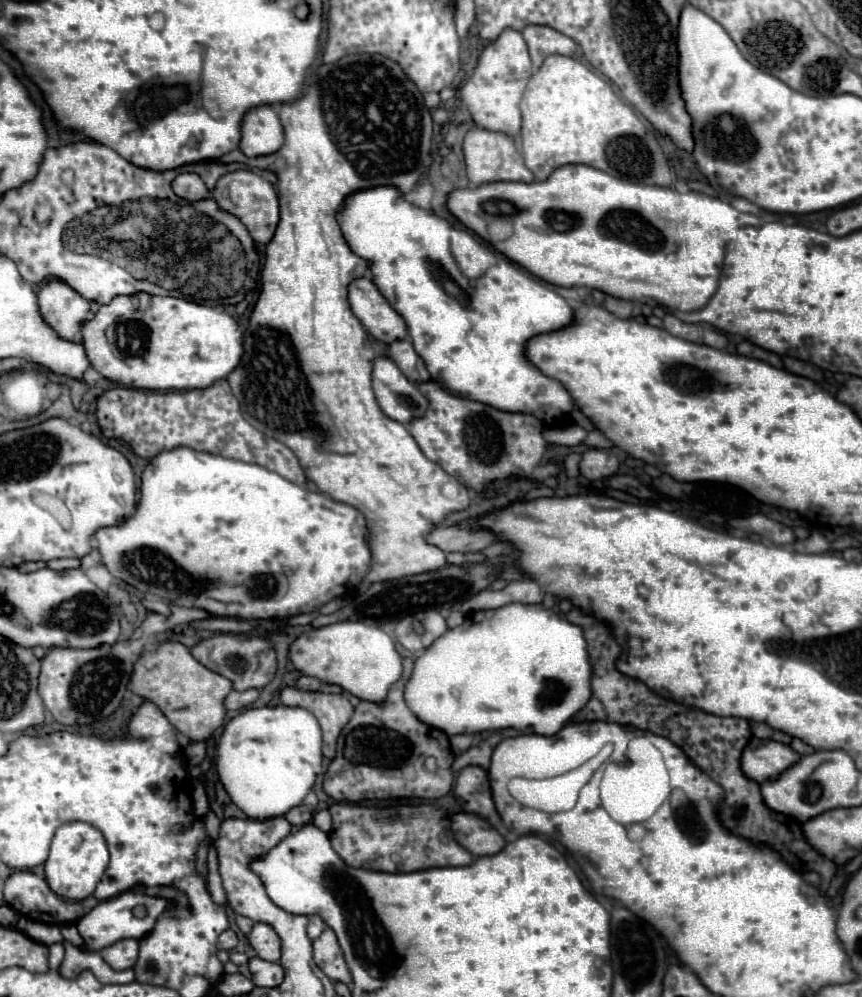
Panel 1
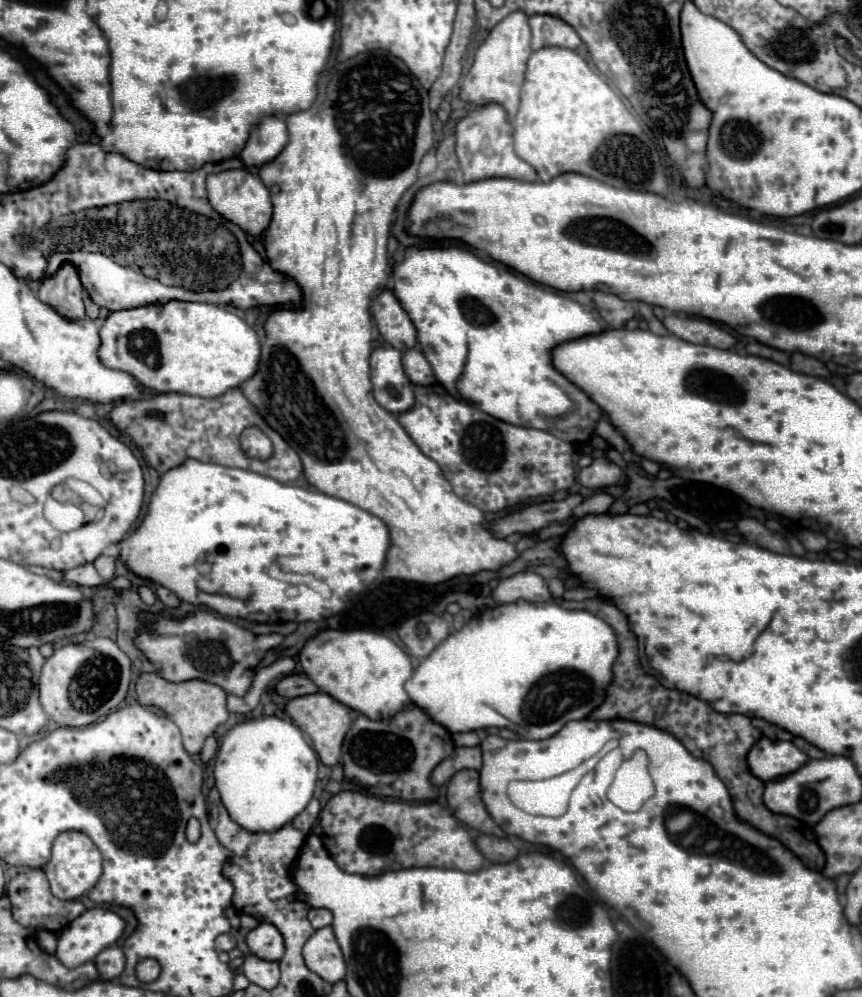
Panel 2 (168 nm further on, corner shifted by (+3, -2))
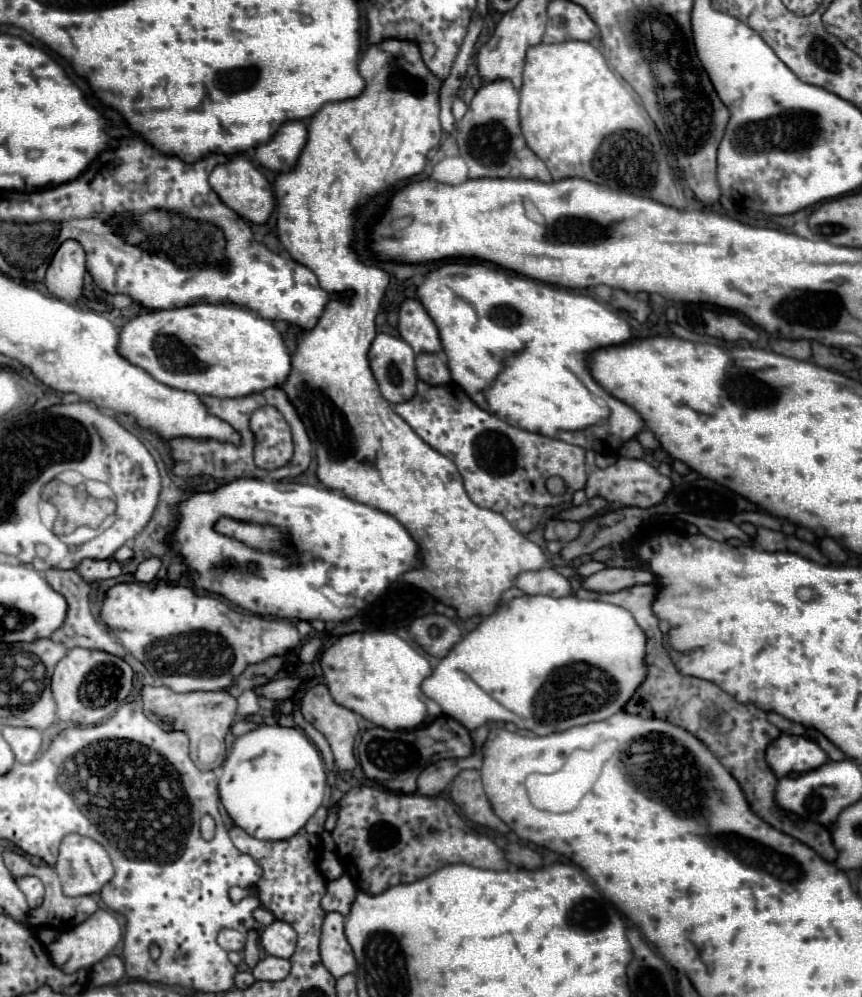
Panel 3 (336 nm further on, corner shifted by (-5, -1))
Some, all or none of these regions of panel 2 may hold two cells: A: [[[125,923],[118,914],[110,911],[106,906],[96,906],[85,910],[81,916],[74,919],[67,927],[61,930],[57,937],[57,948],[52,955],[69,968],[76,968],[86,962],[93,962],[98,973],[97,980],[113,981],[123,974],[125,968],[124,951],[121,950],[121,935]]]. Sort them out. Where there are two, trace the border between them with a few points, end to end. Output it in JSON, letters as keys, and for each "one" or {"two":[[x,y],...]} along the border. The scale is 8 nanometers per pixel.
{"A":{"two":[[117,944],[111,944],[102,949],[93,961]]}}

